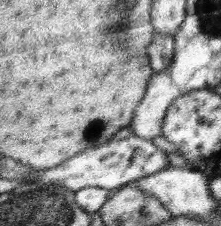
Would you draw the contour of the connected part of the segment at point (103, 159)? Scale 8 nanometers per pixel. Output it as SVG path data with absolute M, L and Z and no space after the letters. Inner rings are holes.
M130 135L125 139L108 141L102 146L90 147L61 165L45 170L35 170L23 176L22 180L30 178L29 182L32 183L62 185L74 192L86 187L107 188L113 192L130 182L138 181L139 178L150 176L168 165L167 153L156 147L151 140Z

